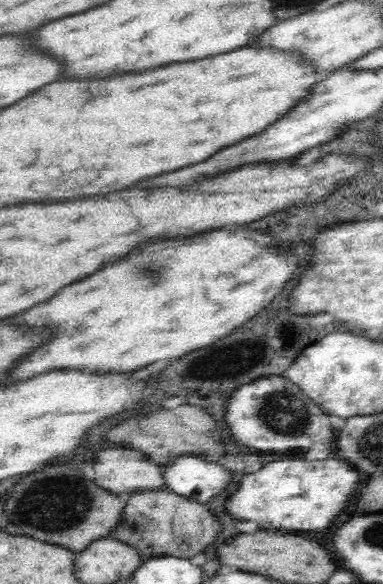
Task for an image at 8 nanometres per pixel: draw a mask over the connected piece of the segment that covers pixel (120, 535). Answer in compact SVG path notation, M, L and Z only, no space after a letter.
M167 489L138 490L124 497L122 515L110 529L108 537L137 551L142 561L174 556L189 560L202 551L220 533L220 523L208 513L207 507L181 497Z

